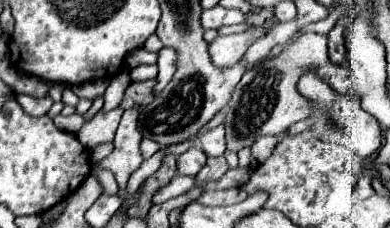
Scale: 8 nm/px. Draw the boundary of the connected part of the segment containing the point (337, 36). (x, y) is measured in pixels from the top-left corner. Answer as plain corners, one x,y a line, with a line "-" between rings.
340,18
338,24
328,34
330,60
334,64
342,64
346,60
346,18

